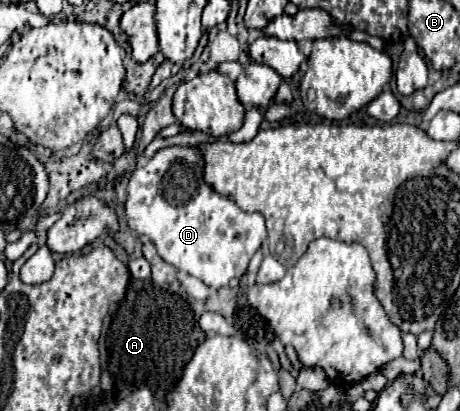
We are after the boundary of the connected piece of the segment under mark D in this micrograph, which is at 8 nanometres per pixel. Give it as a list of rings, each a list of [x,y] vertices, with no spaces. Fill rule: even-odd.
[[[164,147],[146,165],[134,169],[128,181],[126,219],[128,227],[138,235],[146,235],[158,249],[160,257],[180,271],[202,279],[208,287],[226,287],[232,277],[246,273],[248,261],[266,239],[266,225],[262,213],[242,211],[230,197],[216,193],[204,181],[204,157],[198,147]]]

